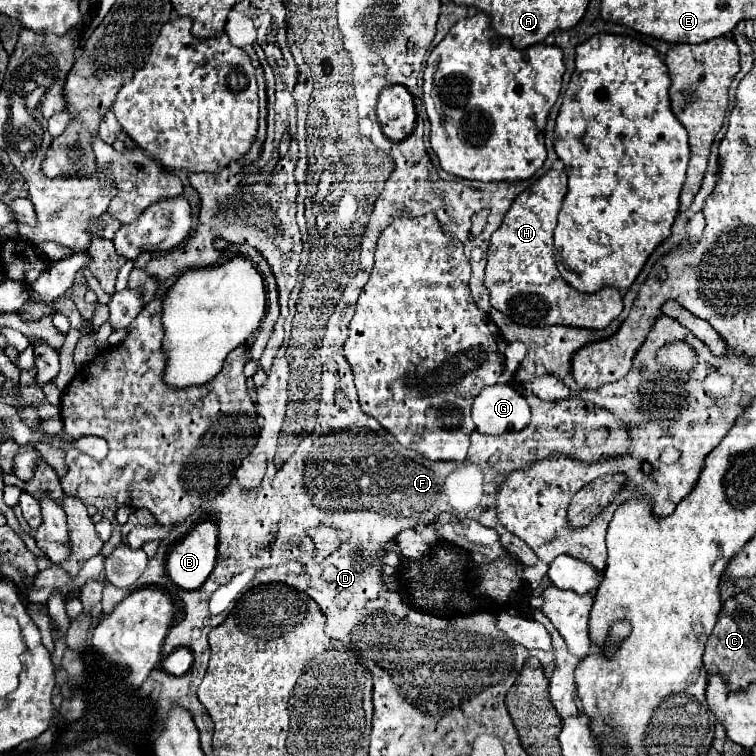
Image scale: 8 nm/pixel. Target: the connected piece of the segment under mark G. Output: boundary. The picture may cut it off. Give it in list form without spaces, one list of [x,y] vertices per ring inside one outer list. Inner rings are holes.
[[[497,383],[493,387],[485,387],[475,403],[473,403],[473,421],[479,433],[487,435],[503,435],[509,431],[521,431],[531,421],[531,409],[527,407],[527,399],[513,387],[505,383]]]

